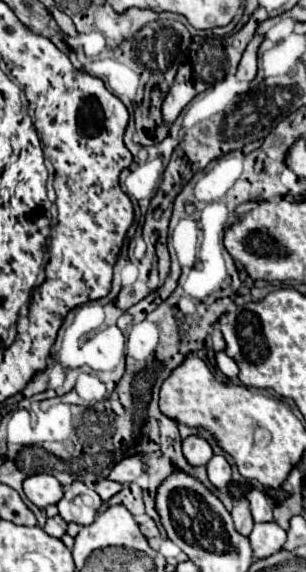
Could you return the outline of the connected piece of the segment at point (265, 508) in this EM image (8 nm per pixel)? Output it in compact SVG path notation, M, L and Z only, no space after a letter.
M254 488L248 494L248 502L250 502L250 512L252 512L254 522L272 522L274 520L272 506L260 488Z

